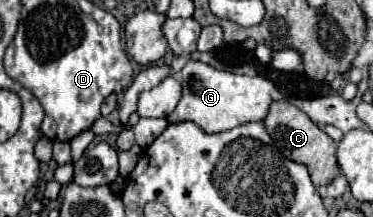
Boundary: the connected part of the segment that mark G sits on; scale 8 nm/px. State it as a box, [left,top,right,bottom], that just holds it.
[167,61,275,133]

